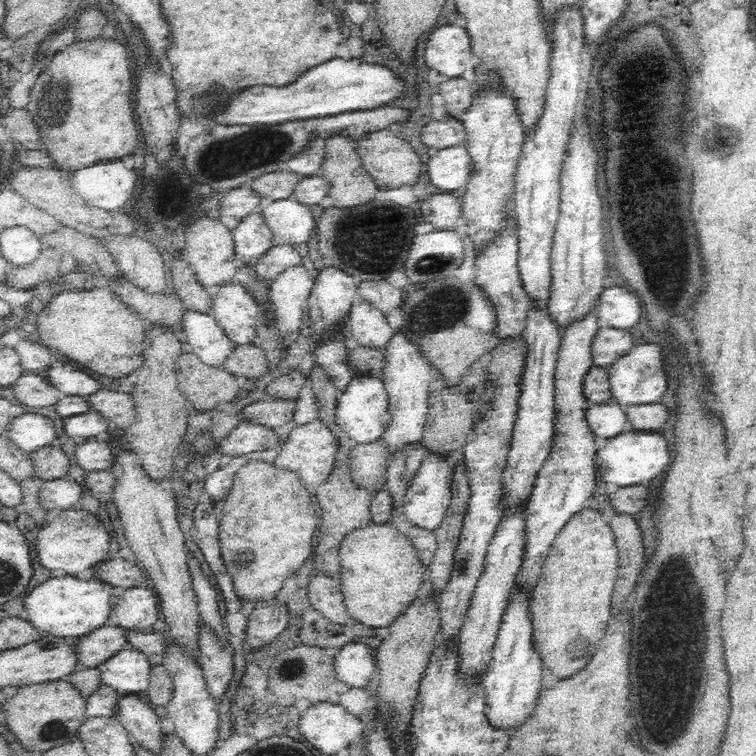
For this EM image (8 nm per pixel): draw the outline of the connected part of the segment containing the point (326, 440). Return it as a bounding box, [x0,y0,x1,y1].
[273,418,339,490]

